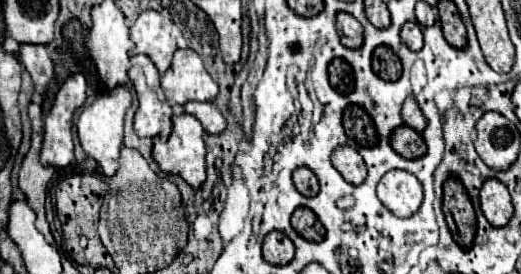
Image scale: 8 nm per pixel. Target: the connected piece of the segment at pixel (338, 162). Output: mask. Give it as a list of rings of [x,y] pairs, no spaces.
[[[341,146],[341,148],[335,148],[333,156],[333,166],[335,170],[353,186],[359,186],[365,182],[367,178],[367,168],[365,168],[365,162],[363,158],[359,156],[359,152],[351,146]]]

